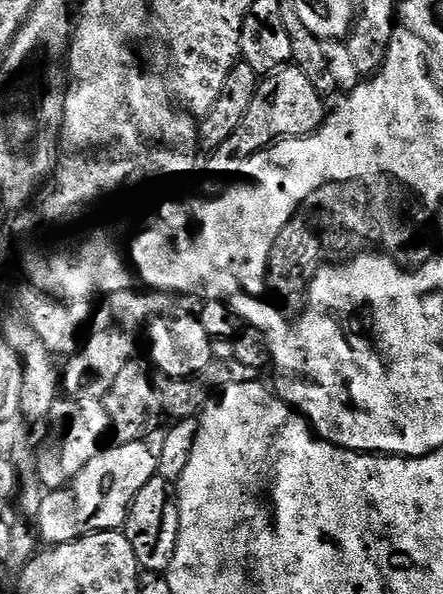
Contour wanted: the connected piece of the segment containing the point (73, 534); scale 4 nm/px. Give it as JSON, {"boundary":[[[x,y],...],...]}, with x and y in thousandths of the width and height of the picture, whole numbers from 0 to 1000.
{"boundary":[[[354,724],[302,744],[255,746],[253,754],[228,753],[221,766],[203,771],[203,778],[194,778],[149,818],[102,827],[81,872],[88,907],[102,918],[124,919],[181,909],[214,896],[278,891],[312,825],[354,801],[368,742],[370,727]]]}

